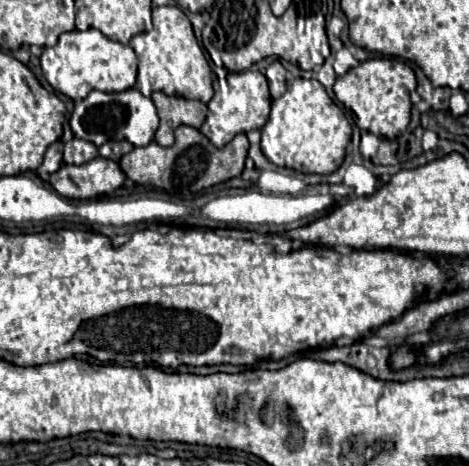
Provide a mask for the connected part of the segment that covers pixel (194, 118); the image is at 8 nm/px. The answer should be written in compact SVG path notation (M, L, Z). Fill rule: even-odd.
M153 92L151 100L159 112L159 128L155 132L155 142L161 146L173 144L173 132L177 126L187 124L199 128L208 114L208 107L199 100L187 100L181 96L167 96L163 92Z

